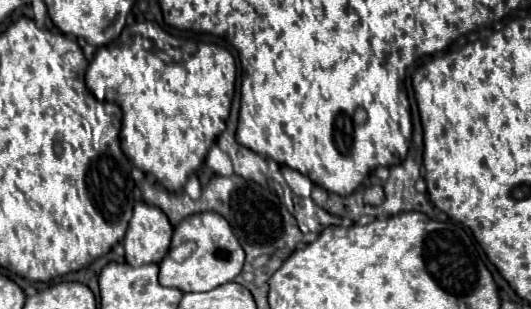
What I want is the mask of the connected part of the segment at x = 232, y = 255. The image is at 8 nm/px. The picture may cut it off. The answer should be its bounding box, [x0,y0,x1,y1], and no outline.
[158,212,244,292]

